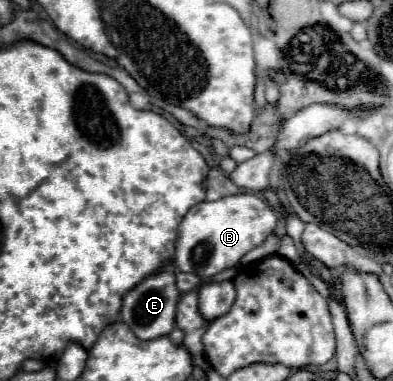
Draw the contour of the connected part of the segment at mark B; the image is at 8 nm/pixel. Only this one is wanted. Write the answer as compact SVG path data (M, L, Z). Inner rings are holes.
M241 192L235 196L225 196L215 202L199 202L193 206L177 228L175 242L175 262L181 272L191 272L197 276L211 278L223 270L239 268L241 258L261 246L275 230L277 214L275 210L255 192Z

